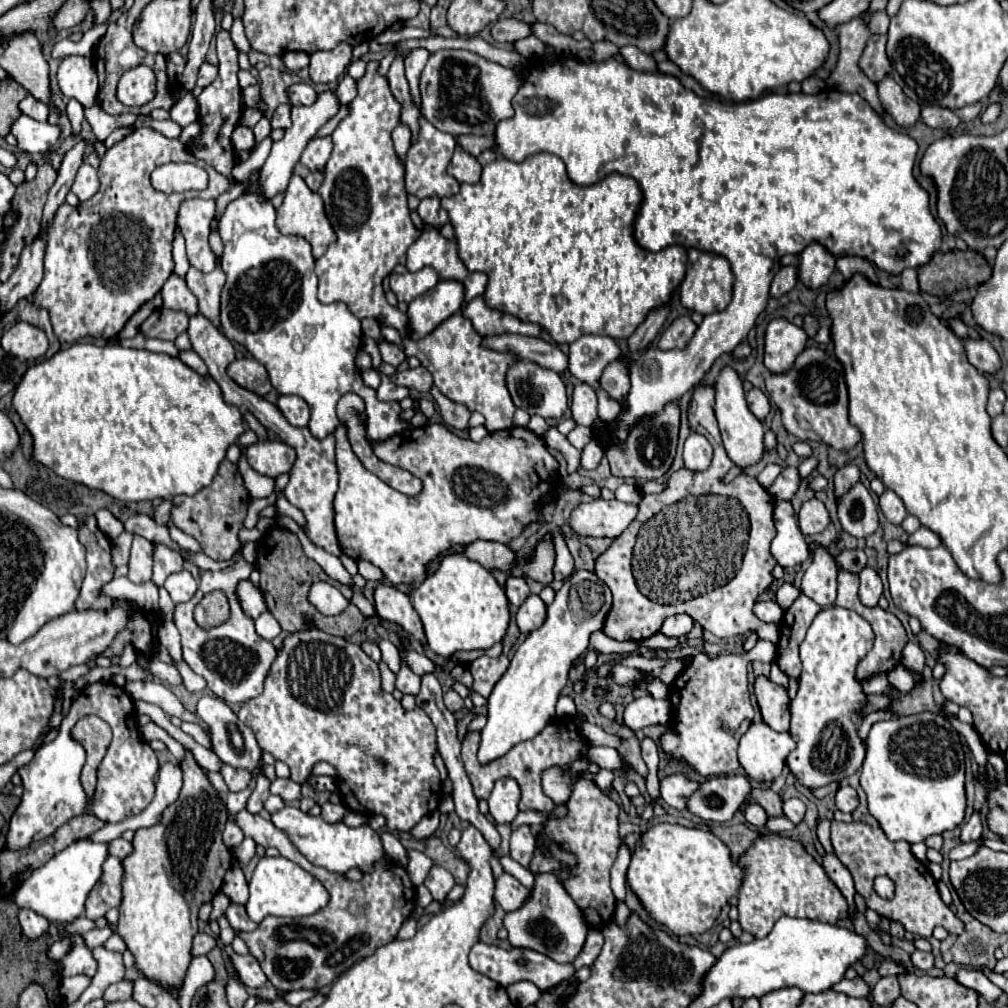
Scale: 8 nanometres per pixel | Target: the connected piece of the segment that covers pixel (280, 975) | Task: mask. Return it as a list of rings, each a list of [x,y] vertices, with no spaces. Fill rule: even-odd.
[[[246,809],[236,815],[228,813],[228,821],[236,823],[246,837],[252,837],[256,841],[256,845],[276,847],[282,857],[298,863],[324,887],[330,887],[330,903],[314,915],[296,919],[268,917],[250,933],[236,931],[236,935],[248,945],[250,953],[258,959],[268,981],[280,993],[312,987],[322,989],[332,985],[334,979],[348,971],[356,961],[372,955],[376,947],[396,939],[400,925],[412,915],[416,907],[416,891],[408,879],[406,869],[392,863],[388,857],[360,881],[348,881],[340,873],[330,873],[324,867],[312,865],[296,847],[292,847],[288,835],[272,821],[266,821],[260,815],[252,815]]]

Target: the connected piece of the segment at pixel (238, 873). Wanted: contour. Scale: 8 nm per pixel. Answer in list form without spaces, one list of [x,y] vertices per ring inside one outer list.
[[[232,865],[232,867],[226,871],[222,891],[230,897],[232,903],[244,905],[244,903],[248,901],[248,881],[246,881],[240,865]]]

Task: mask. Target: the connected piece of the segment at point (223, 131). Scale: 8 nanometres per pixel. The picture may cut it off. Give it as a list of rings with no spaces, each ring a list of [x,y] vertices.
[[[220,31],[216,35],[216,49],[218,49],[218,59],[220,59],[220,65],[218,65],[220,73],[218,73],[216,81],[212,85],[208,85],[206,89],[202,89],[202,93],[196,97],[200,135],[196,137],[196,143],[188,145],[188,149],[196,159],[206,161],[226,179],[234,179],[232,167],[236,165],[236,153],[234,153],[230,135],[240,125],[242,105],[240,105],[240,85],[238,85],[238,77],[236,77],[236,73],[240,69],[238,67],[238,51],[236,51],[236,45],[232,43],[228,31]]]

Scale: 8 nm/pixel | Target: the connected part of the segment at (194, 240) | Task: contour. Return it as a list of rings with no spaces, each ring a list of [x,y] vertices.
[[[186,199],[178,211],[178,225],[186,237],[188,261],[202,273],[210,273],[214,263],[214,253],[208,247],[210,223],[214,219],[214,199]]]

